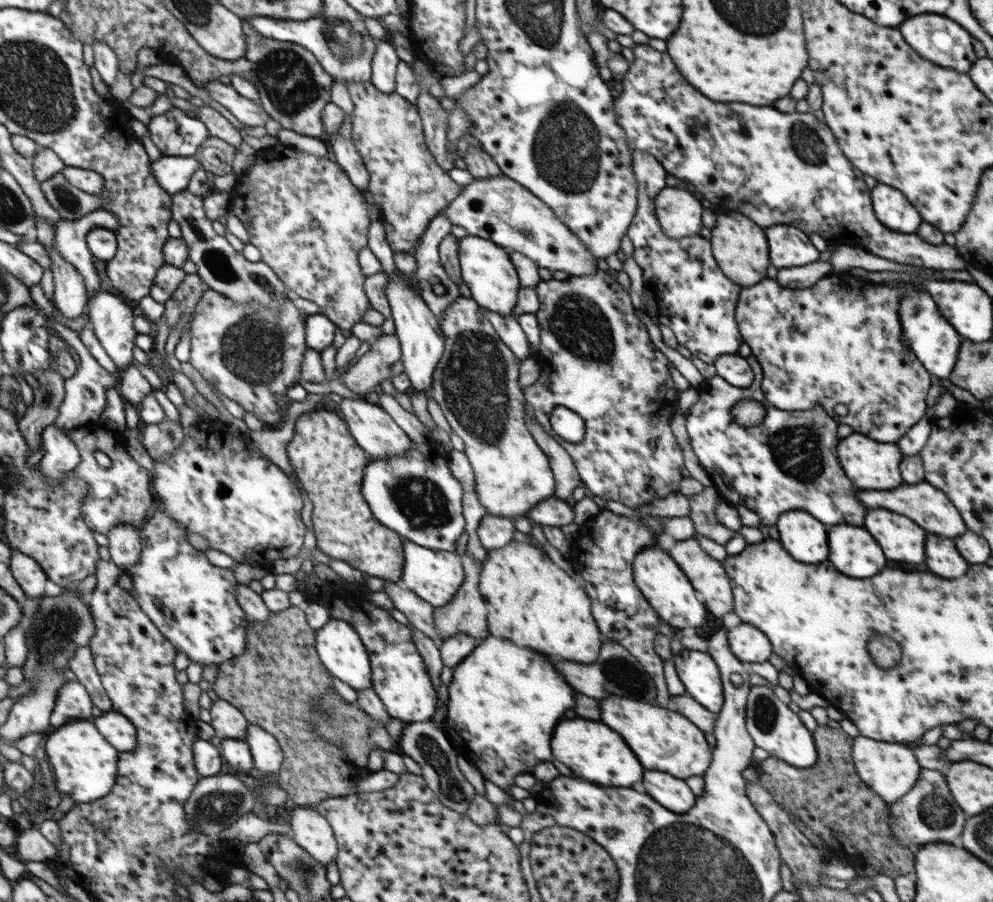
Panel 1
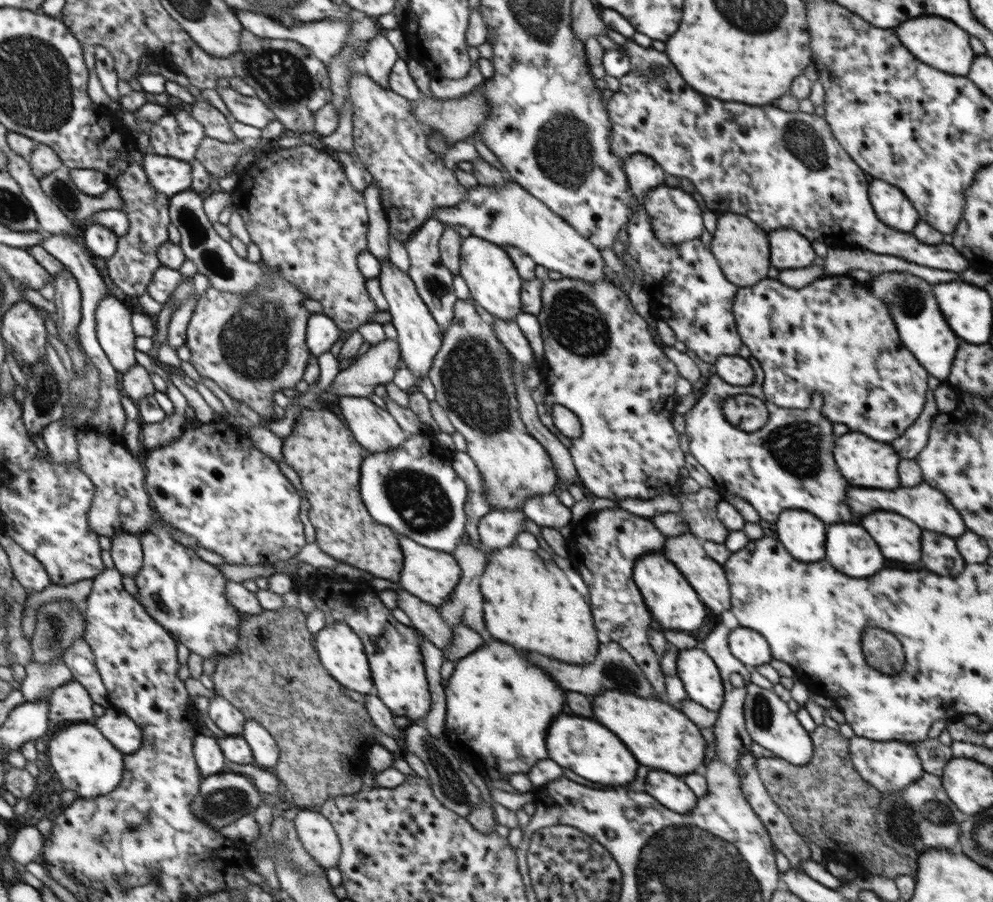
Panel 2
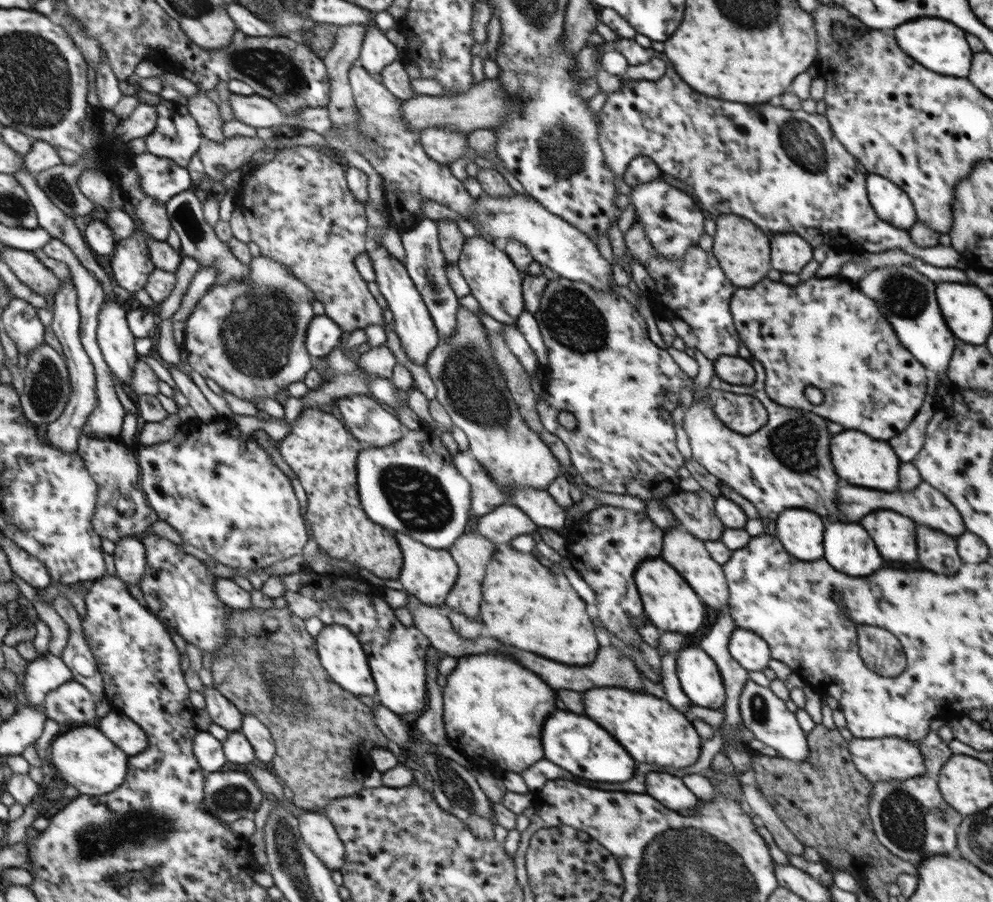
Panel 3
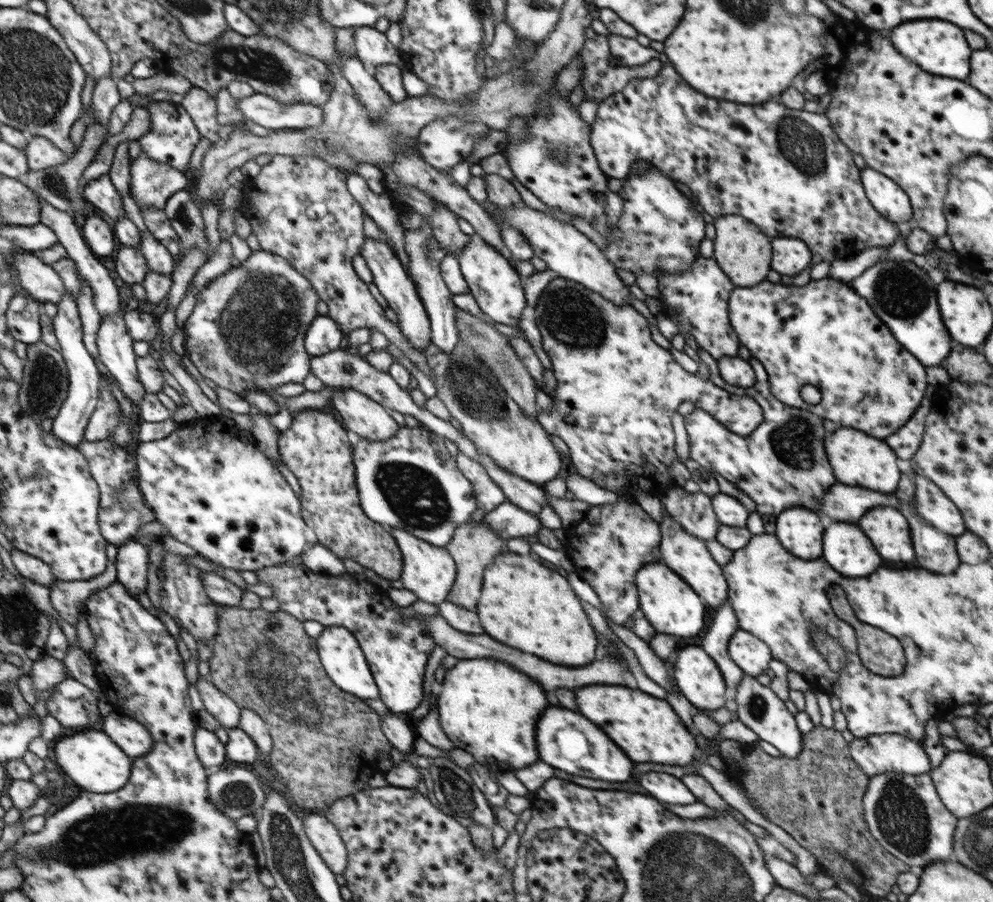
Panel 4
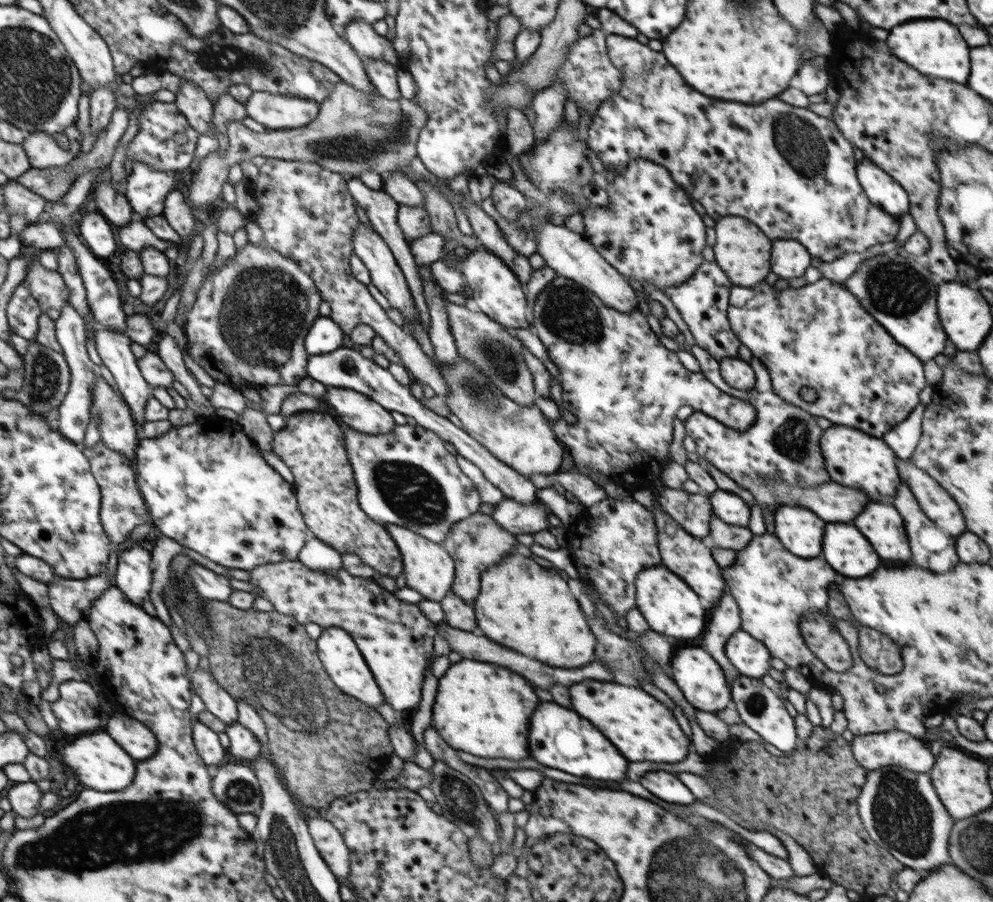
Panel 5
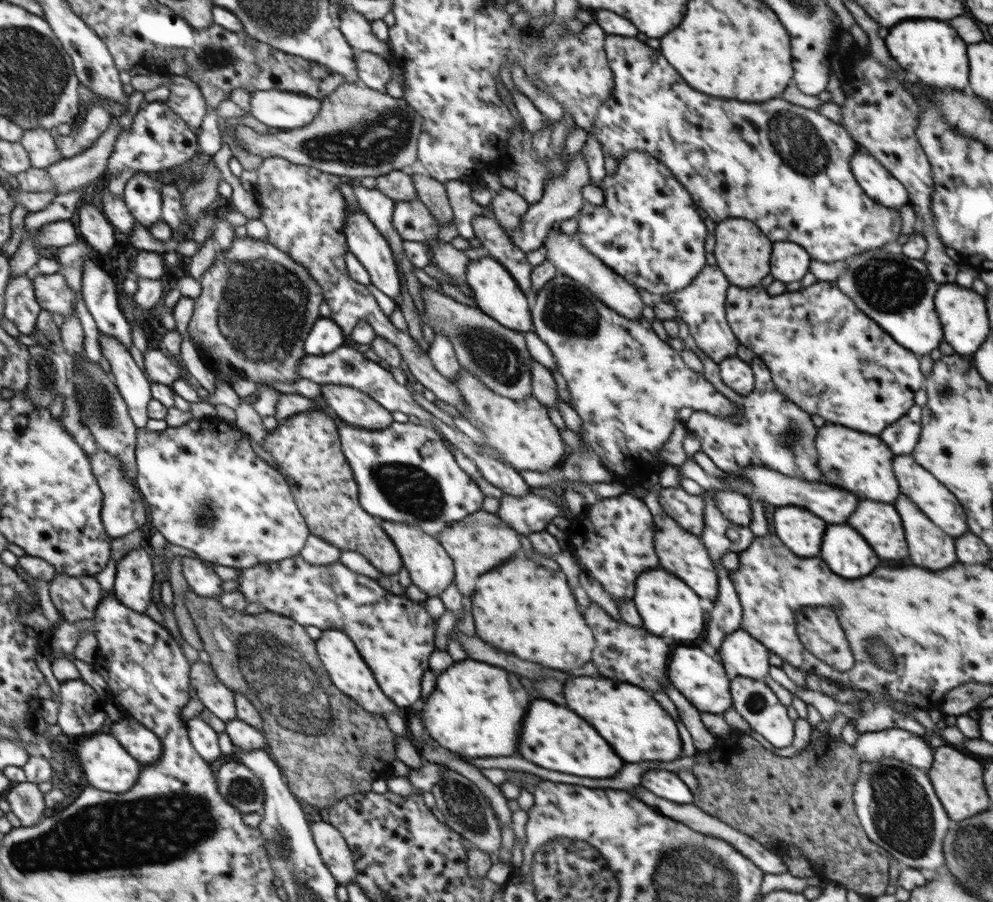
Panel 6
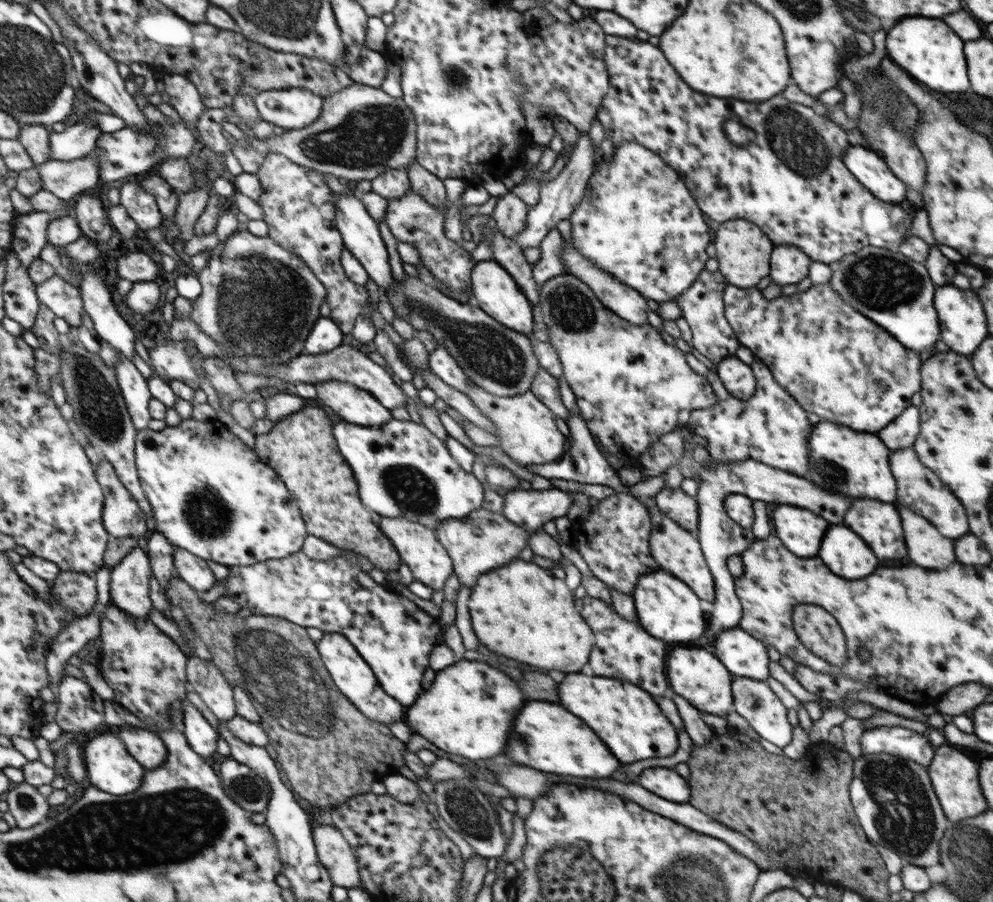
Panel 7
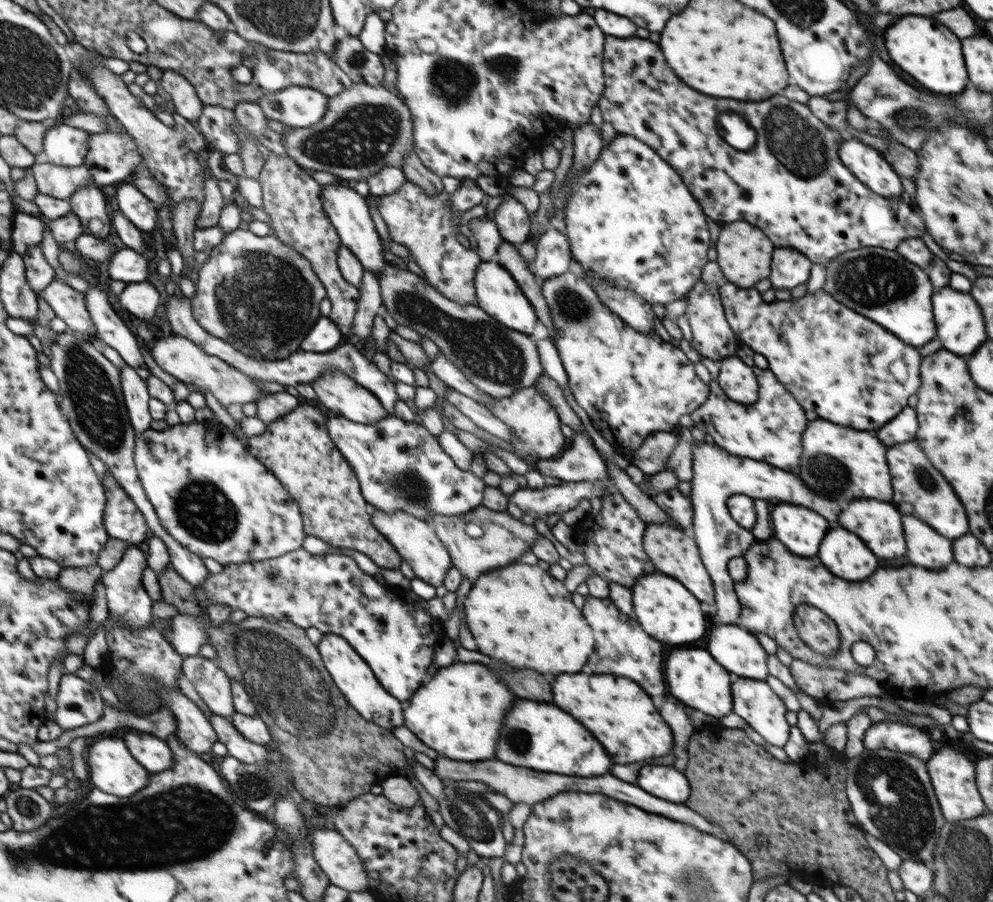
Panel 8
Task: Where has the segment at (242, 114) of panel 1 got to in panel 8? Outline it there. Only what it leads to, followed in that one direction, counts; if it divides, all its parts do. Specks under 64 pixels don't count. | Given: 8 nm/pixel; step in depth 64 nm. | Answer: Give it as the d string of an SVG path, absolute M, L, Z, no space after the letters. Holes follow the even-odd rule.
M290 86L277 93L263 94L257 103L267 119L307 129L322 120L328 101L329 97L312 88Z

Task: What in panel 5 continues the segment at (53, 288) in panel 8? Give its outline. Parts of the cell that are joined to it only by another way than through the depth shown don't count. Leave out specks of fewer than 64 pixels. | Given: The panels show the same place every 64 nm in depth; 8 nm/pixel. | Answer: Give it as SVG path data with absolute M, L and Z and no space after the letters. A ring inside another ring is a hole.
M32 261L27 266L24 283L29 284L30 292L44 310L61 308L68 303L69 294L63 276L57 270L48 270L39 261Z

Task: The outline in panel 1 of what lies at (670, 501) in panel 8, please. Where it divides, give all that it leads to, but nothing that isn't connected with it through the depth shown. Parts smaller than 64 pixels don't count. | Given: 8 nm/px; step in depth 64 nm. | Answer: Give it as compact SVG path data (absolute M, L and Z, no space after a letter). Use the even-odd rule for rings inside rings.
M712 486L704 487L700 493L688 496L691 508L689 517L694 522L696 533L725 546L737 531L718 522L715 508L723 501L719 493L718 487Z

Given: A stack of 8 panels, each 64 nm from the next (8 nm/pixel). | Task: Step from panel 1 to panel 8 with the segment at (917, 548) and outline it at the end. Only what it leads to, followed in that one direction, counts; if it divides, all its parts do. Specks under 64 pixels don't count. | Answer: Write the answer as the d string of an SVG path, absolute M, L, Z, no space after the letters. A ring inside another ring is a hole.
M858 500L852 502L846 510L842 510L838 524L858 534L878 558L898 558L898 556L906 556L906 542L904 542L900 518L902 518L900 512L892 504L878 502L878 500Z

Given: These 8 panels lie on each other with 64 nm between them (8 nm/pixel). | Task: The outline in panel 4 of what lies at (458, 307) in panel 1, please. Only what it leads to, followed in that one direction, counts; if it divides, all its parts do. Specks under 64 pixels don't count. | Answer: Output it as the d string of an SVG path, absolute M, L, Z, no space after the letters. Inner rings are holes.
M459 339L455 349L449 353L431 343L423 354L431 374L435 376L438 398L481 454L489 456L500 468L539 487L557 478L562 468L562 457L554 448L554 443L550 442L550 434L538 422L538 416L530 419L530 416L524 415L468 343Z

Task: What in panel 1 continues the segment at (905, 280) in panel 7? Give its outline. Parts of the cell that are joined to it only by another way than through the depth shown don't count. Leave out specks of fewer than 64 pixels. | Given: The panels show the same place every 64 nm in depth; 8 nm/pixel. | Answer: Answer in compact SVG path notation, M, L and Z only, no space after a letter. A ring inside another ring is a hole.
M919 278L910 282L880 283L880 286L902 287L905 296L899 299L899 319L901 334L908 338L910 349L924 368L935 378L949 378L959 355L959 345L963 342L961 334L944 318L938 310L936 301L928 294Z

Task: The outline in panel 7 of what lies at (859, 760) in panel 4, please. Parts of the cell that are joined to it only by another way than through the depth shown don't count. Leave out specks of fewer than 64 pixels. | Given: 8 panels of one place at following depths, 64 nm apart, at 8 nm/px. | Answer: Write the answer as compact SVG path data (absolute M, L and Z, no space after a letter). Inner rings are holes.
M881 726L864 731L860 739L862 755L886 753L928 766L934 746L922 734L901 726Z

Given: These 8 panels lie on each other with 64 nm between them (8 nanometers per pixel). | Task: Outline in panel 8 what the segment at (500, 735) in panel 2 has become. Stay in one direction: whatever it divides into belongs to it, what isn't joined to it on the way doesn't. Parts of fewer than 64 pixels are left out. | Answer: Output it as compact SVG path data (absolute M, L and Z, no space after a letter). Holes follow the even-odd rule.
M452 664L440 668L404 705L404 726L426 746L458 762L488 760L496 754L498 730L514 702L510 688L482 664Z

